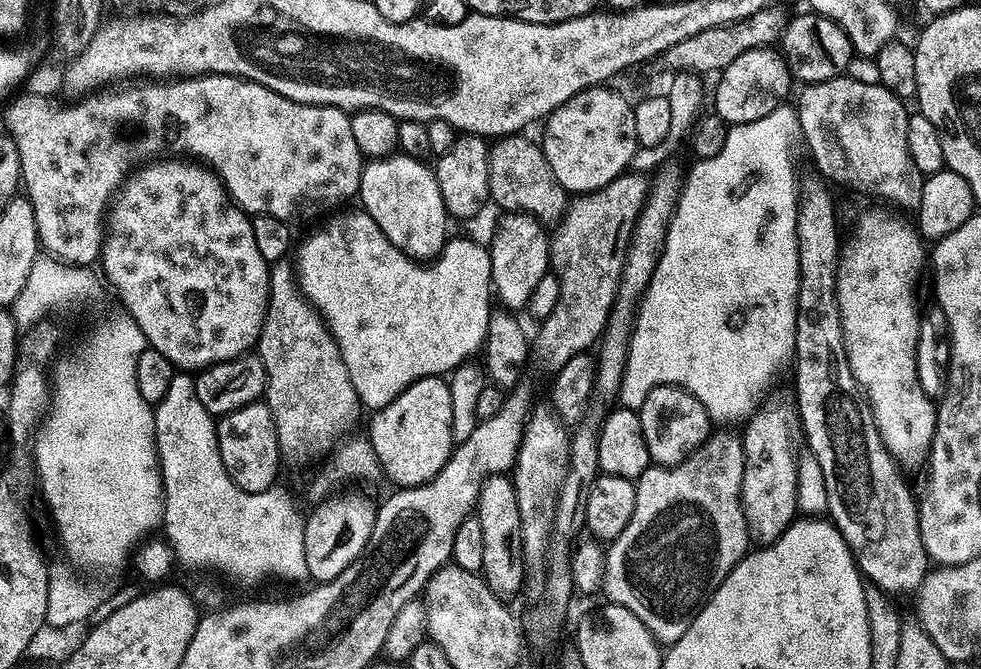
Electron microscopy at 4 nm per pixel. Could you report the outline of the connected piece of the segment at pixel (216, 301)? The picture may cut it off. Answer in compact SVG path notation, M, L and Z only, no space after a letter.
M160 160L157 164L152 163L145 163L143 166L129 171L123 177L119 187L115 189L114 195L107 205L98 264L104 267L104 276L108 279L109 286L116 291L116 296L120 299L121 306L124 307L121 309L142 330L147 347L158 350L158 354L166 354L168 361L177 369L203 370L220 360L232 360L236 356L251 353L257 347L260 330L264 325L268 309L270 262L266 258L262 258L258 246L254 243L254 230L249 213L232 203L232 198L224 188L224 183L220 181L220 177L212 171L211 167L200 162L191 164L188 160Z

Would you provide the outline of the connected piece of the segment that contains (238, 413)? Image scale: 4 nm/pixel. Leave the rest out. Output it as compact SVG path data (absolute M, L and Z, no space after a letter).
M267 403L247 404L219 417L216 437L218 454L222 454L222 466L226 466L226 474L230 474L238 487L247 492L266 492L277 483L276 475L280 472L282 457L274 418Z

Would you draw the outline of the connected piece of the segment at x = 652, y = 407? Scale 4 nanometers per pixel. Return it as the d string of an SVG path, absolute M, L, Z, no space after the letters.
M672 382L659 384L650 390L650 394L646 394L646 402L642 402L638 409L638 418L642 422L642 434L646 438L648 459L656 466L681 464L710 435L708 411L702 402L688 393L687 387Z

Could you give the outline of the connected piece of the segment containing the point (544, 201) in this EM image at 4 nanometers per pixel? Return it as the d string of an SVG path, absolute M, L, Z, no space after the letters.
M513 134L499 137L488 150L488 195L491 203L501 204L501 209L511 212L528 212L541 222L557 221L563 215L566 207L566 193L554 178L550 170L550 162L546 162L543 147L532 140L527 140L524 134Z

